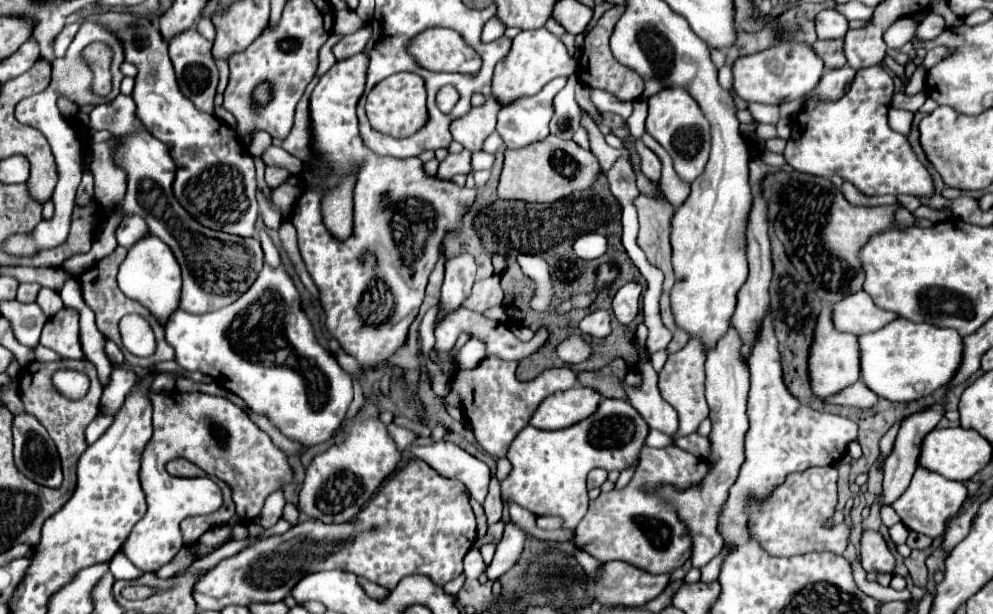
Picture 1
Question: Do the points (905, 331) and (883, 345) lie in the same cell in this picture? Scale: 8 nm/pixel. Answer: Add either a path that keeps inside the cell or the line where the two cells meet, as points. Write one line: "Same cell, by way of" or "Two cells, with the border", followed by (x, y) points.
Same cell, by way of (900, 347)

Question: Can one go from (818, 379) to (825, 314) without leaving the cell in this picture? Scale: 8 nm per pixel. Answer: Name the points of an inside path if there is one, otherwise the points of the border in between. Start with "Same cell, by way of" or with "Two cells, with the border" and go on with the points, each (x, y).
Same cell, by way of (825, 347)

